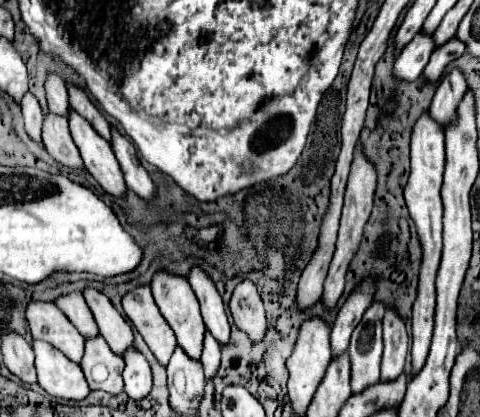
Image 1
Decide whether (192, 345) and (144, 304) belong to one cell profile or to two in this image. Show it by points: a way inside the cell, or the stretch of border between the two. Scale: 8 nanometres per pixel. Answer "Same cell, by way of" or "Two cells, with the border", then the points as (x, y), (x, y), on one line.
Two cells, with the border (150, 286), (156, 306), (158, 306), (161, 315), (166, 319), (166, 322), (170, 325), (171, 331), (174, 331), (175, 339), (177, 339), (177, 347)

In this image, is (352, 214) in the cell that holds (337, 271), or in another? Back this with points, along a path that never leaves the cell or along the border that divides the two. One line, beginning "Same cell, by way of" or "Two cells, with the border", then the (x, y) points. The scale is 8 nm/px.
Same cell, by way of (342, 270), (343, 244)

